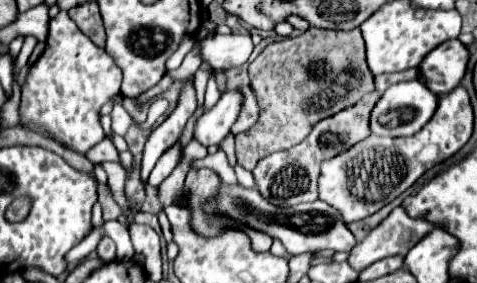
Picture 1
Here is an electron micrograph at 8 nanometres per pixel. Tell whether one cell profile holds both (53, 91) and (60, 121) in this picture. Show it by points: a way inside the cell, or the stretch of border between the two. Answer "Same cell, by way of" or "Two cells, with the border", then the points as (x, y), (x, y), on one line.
Same cell, by way of (60, 106)

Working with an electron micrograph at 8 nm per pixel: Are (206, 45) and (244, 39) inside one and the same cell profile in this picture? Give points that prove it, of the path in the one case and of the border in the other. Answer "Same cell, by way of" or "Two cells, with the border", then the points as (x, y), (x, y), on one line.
Same cell, by way of (225, 46)

